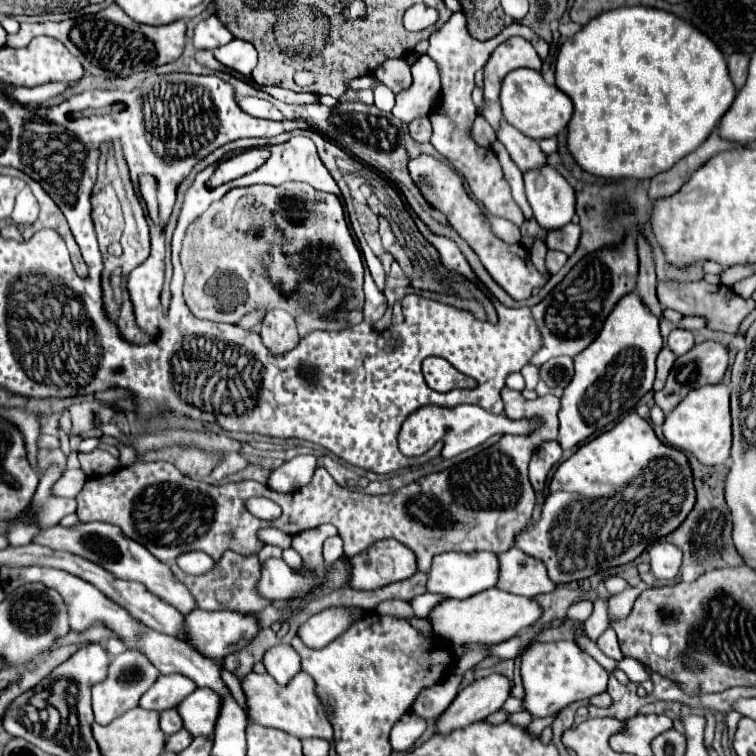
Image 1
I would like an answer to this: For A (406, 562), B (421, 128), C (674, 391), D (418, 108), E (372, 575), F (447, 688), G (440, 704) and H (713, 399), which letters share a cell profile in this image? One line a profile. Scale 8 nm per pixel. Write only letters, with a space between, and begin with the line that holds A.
A E
B
C
D
F G
H

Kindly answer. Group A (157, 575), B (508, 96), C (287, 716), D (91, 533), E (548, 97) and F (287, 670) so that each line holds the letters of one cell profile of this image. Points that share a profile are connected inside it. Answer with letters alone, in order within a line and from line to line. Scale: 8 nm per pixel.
A D
B E
C
F

